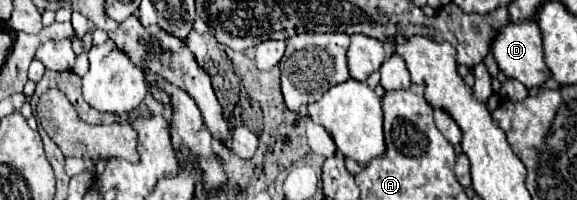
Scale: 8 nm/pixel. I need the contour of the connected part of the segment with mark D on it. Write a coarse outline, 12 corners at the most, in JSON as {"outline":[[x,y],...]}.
{"outline":[[509,21],[491,43],[497,67],[527,89],[551,71],[535,21]]}

